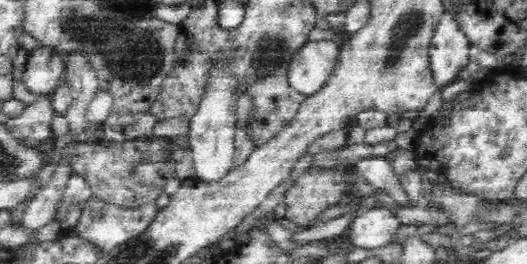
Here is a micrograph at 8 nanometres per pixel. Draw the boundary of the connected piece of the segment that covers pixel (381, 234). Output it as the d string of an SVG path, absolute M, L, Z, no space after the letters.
M385 203L377 204L352 218L345 237L352 246L380 248L392 242L400 225L400 220Z

